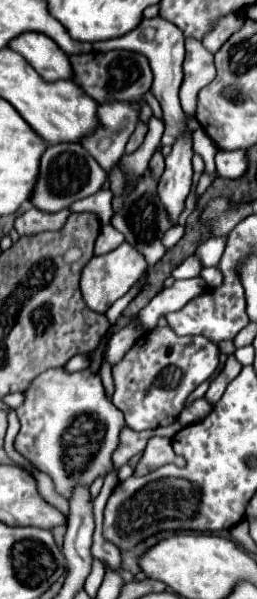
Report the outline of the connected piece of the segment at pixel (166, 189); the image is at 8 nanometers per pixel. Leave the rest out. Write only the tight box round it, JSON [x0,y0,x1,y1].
[158,137,192,225]

